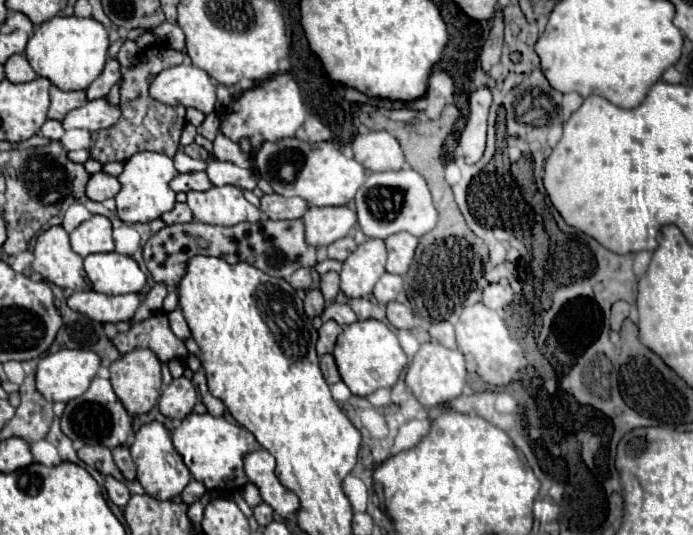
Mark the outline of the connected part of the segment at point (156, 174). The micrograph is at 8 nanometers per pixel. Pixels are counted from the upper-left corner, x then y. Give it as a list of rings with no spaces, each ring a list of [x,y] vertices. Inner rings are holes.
[[[137,152],[135,156],[131,156],[123,166],[123,172],[119,174],[121,190],[115,194],[117,218],[135,224],[135,222],[151,222],[159,218],[163,212],[169,212],[175,206],[175,192],[169,188],[169,182],[177,174],[179,172],[175,170],[173,160],[167,158],[165,154]]]

